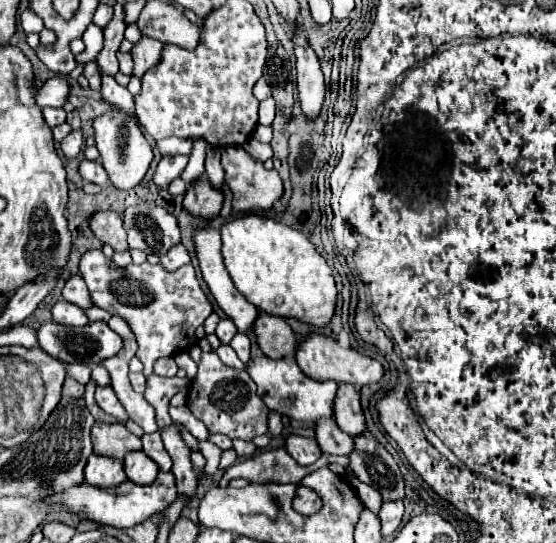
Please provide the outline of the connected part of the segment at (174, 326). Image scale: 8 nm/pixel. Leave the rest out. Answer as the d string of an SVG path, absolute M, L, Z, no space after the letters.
M93 248L81 256L79 272L89 288L93 304L127 320L139 344L137 358L143 362L145 376L153 374L153 364L157 358L177 354L189 344L193 346L195 330L213 312L213 306L207 294L201 290L191 264L185 264L173 272L165 270L161 264L149 262L119 268L105 258L101 250Z

